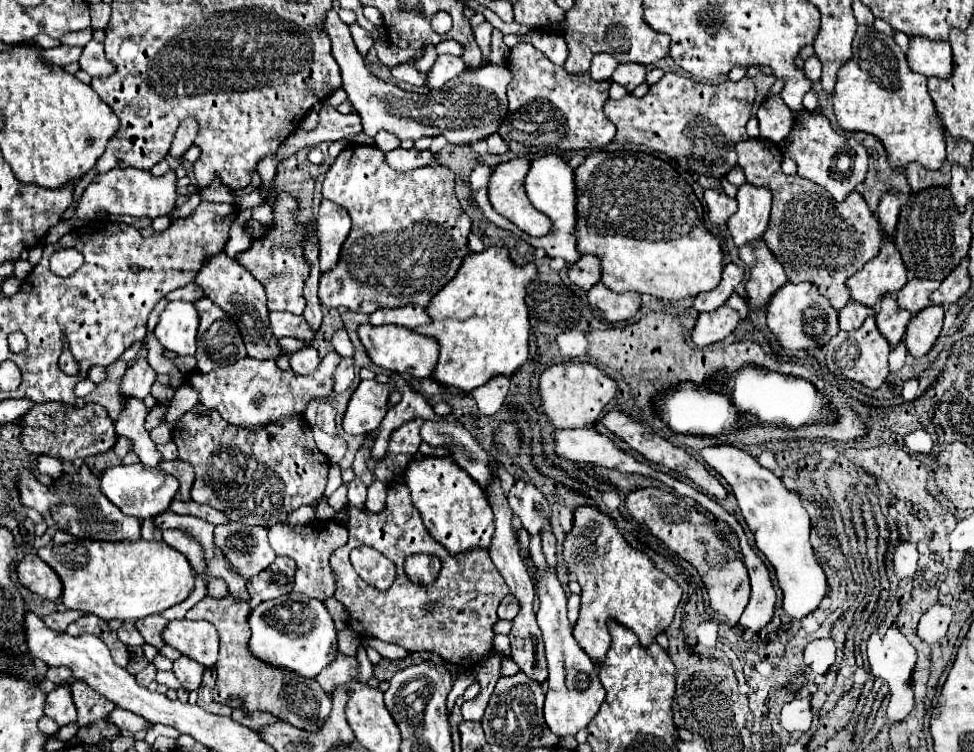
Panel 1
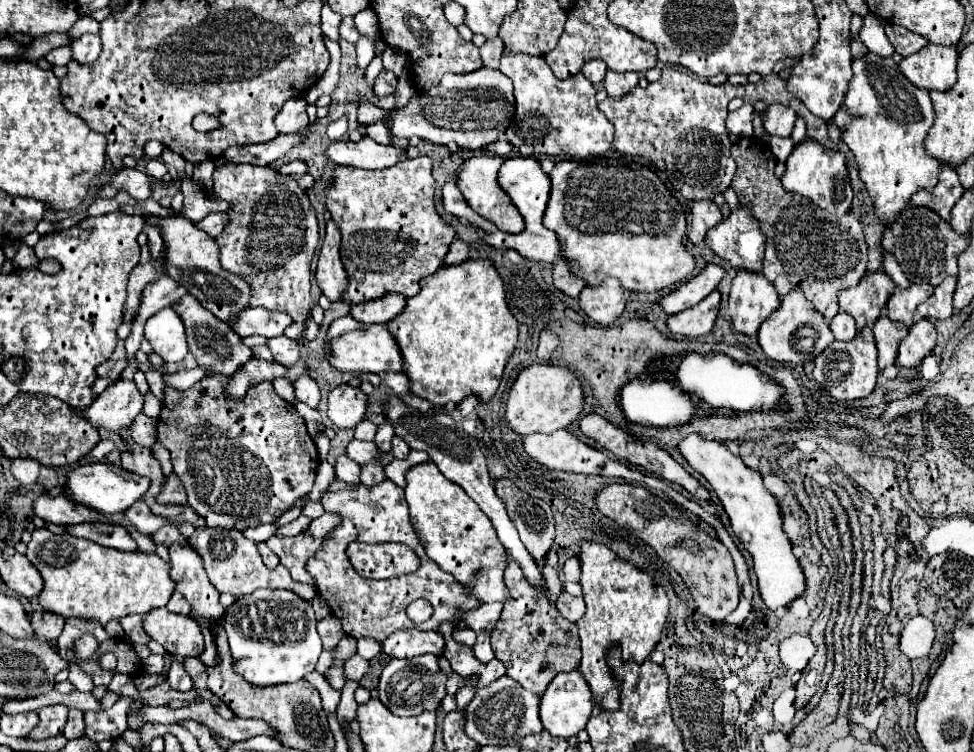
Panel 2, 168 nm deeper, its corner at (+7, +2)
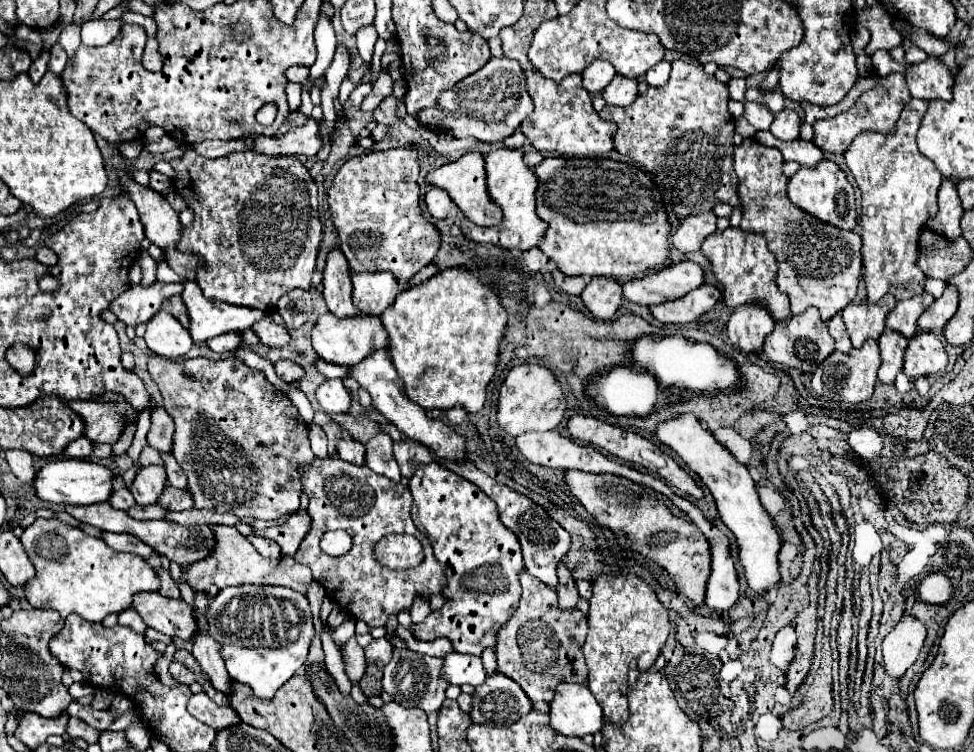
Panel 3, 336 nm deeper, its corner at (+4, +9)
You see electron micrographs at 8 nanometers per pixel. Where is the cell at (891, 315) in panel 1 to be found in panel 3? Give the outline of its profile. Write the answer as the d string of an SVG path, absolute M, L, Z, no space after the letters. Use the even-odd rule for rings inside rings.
M886 329L878 339L878 345L880 345L880 357L882 357L878 379L884 385L892 385L896 375L902 371L904 351L908 347L908 341L902 335L890 333L890 329Z

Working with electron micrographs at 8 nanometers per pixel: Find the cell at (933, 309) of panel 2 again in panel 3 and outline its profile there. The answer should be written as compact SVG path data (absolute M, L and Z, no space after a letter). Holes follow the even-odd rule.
M946 285L946 291L940 299L936 299L930 309L926 309L926 313L920 315L918 319L918 327L920 331L930 331L930 333L940 333L946 323L954 317L958 307L958 293L954 293L952 285Z

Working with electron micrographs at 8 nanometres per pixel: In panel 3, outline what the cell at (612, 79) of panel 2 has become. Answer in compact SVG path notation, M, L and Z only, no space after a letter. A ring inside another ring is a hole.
M614 77L614 81L604 89L602 97L608 105L616 105L616 107L630 105L638 97L638 85L628 77Z

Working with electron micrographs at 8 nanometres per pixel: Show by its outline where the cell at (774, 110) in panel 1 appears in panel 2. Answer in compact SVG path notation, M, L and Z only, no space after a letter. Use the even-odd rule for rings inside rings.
M773 102L763 112L763 126L771 136L791 136L793 124L795 124L795 110L791 106L783 106L779 102Z

